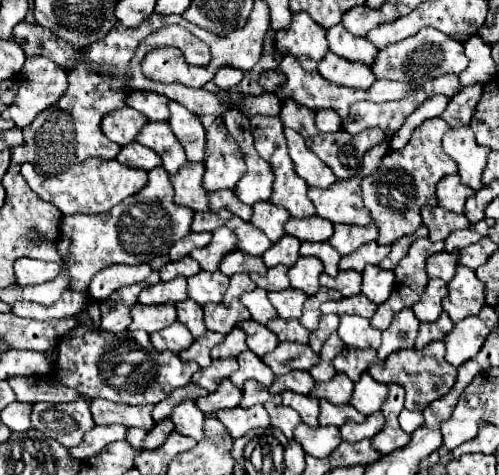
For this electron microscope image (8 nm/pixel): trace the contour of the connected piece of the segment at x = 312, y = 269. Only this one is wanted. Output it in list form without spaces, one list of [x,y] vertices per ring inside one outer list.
[[[301,256],[295,266],[289,268],[287,276],[291,280],[291,286],[293,288],[299,288],[303,290],[305,294],[315,294],[321,284],[319,284],[319,274],[323,272],[323,264],[319,258],[315,256]]]

